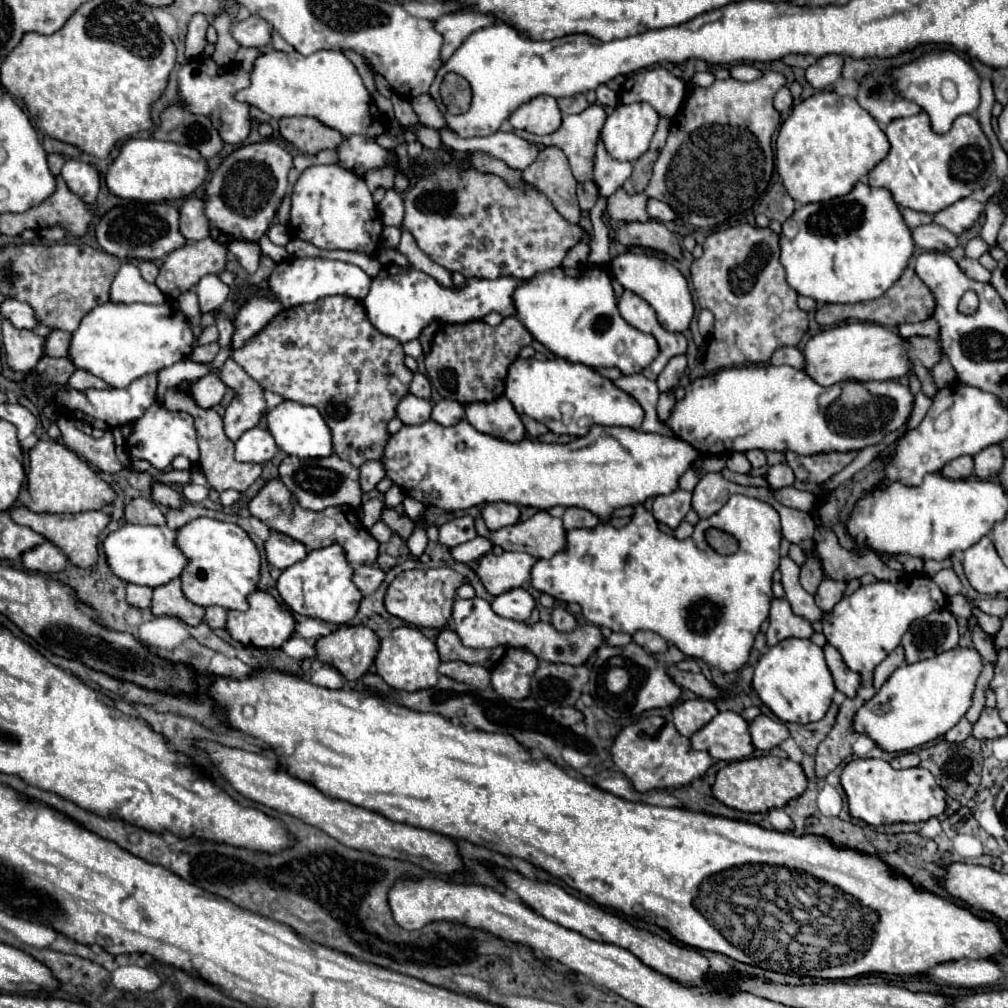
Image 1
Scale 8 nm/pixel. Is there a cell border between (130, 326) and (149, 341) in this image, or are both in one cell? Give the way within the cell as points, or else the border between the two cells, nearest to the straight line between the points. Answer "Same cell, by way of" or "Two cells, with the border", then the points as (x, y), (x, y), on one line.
Same cell, by way of (139, 333)

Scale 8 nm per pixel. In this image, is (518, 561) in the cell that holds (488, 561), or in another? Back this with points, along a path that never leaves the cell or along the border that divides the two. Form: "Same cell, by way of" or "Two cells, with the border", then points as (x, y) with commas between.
Same cell, by way of (501, 570)

